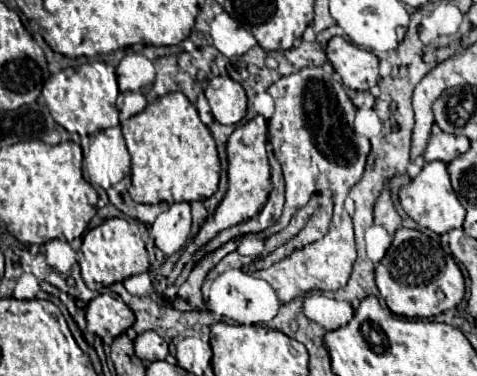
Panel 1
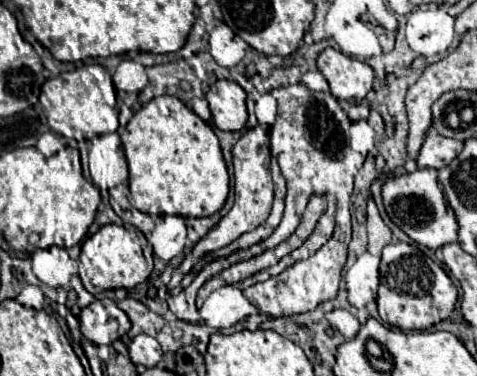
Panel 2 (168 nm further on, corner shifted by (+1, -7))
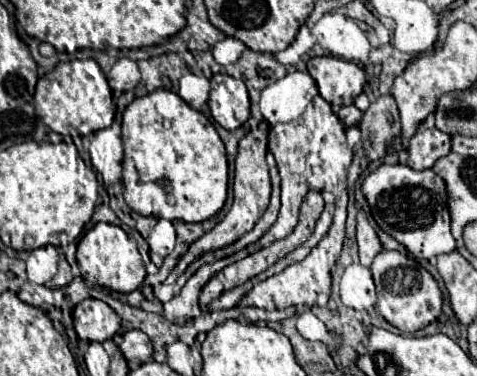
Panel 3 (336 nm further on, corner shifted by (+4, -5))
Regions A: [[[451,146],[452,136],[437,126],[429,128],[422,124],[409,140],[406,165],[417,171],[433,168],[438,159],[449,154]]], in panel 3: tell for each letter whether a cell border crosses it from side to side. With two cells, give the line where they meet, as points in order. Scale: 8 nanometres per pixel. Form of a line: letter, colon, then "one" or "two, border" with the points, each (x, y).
A: one

